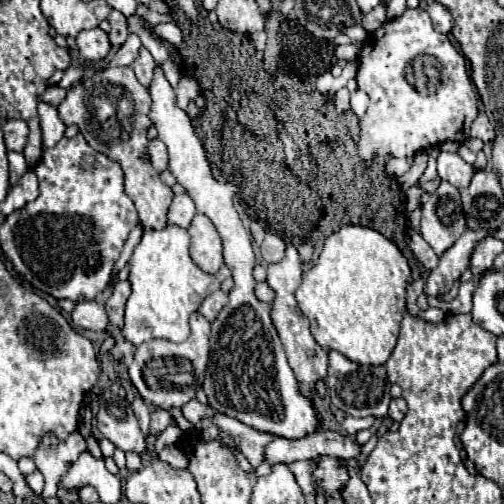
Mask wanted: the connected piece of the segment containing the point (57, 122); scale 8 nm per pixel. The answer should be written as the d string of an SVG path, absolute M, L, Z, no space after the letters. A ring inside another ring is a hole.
M48 102L38 104L38 114L40 114L40 128L42 128L42 138L44 138L44 148L52 148L64 136L66 124L60 120L58 108L48 104Z

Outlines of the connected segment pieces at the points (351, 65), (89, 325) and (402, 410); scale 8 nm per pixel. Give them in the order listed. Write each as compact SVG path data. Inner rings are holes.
M349 62L343 69L342 76L340 78L334 78L330 72L324 72L322 76L318 76L316 79L316 88L328 96L328 98L334 98L334 94L346 86L346 82L355 78L358 70L357 62ZM348 70L348 72L346 72Z
M88 300L88 302L76 304L76 308L72 312L72 320L78 328L84 328L84 330L106 330L110 326L108 312L106 312L104 304L98 300Z
M396 398L390 402L390 408L388 408L388 416L394 420L394 422L402 422L406 414L406 402L402 398Z

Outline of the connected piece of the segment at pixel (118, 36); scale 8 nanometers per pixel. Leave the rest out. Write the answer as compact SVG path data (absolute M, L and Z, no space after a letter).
M114 10L114 12L110 14L108 22L110 22L110 26L112 26L110 44L112 44L114 48L120 48L120 46L126 42L126 38L128 38L128 20L126 20L124 14L120 14L120 12Z

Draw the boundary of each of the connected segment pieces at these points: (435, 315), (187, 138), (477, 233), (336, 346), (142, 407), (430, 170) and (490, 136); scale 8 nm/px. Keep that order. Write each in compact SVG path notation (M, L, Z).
M429 307L425 311L422 310L420 311L420 318L431 323L441 322L442 320L444 320L445 317L446 314L439 308L435 308L435 307Z
M160 66L154 68L154 78L150 82L150 120L158 130L158 138L168 146L168 168L176 176L178 184L186 188L186 194L194 200L198 212L206 214L216 226L224 242L224 262L232 270L234 288L230 290L230 302L212 322L210 336L210 362L202 390L206 394L226 394L232 400L232 418L274 436L282 438L304 438L320 428L320 412L314 402L304 396L298 388L298 380L286 360L284 346L272 324L270 304L260 302L254 294L256 280L252 270L256 266L250 234L246 232L234 204L234 188L218 182L212 176L212 166L204 142L192 124L190 116L176 106L176 94L170 82L164 78Z
M466 230L448 252L440 258L440 264L430 270L428 282L426 282L426 296L438 296L442 292L448 292L452 284L462 276L464 270L468 270L470 256L480 240L490 236L490 230Z
M348 224L326 238L320 258L296 290L296 300L322 348L328 346L356 364L382 366L398 340L408 280L410 264L394 242L372 228Z
M136 397L130 405L136 418L139 420L140 428L144 434L150 435L150 412L141 397Z
M432 148L432 150L428 150L430 152L430 160L428 160L428 168L426 168L426 172L422 174L422 178L420 178L420 182L418 184L422 184L422 182L428 182L428 180L434 180L438 174L436 174L436 156L438 156L438 148Z
M480 112L476 116L476 120L472 122L472 132L470 134L472 134L472 138L480 138L484 144L492 146L492 142L494 142L494 128L488 122L488 116L484 112Z

